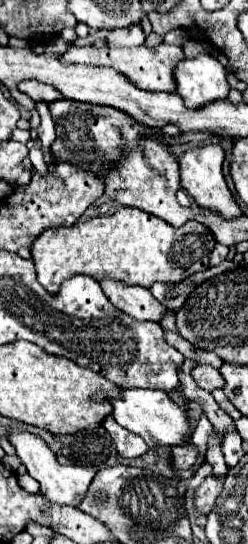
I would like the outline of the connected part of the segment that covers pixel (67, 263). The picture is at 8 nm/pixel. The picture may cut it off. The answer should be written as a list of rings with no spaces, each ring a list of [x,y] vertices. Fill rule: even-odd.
[[[120,207],[114,215],[92,217],[70,227],[44,231],[32,245],[32,259],[36,263],[38,281],[50,293],[56,293],[60,283],[76,273],[96,279],[116,277],[126,285],[150,287],[156,281],[176,283],[208,269],[214,245],[216,239],[212,231],[198,221],[188,221],[176,229],[142,209]]]

